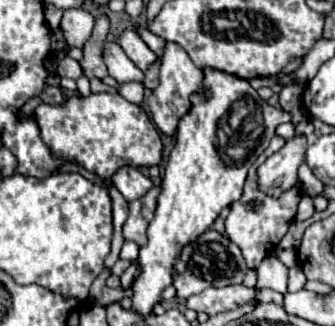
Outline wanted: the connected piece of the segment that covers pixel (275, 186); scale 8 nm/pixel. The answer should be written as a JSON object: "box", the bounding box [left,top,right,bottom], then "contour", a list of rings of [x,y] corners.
{"box":[257,136,305,198],"contour":[[[295,136],[259,166],[257,182],[263,194],[279,198],[285,190],[297,186],[297,168],[305,160],[305,148],[305,136]]]}

